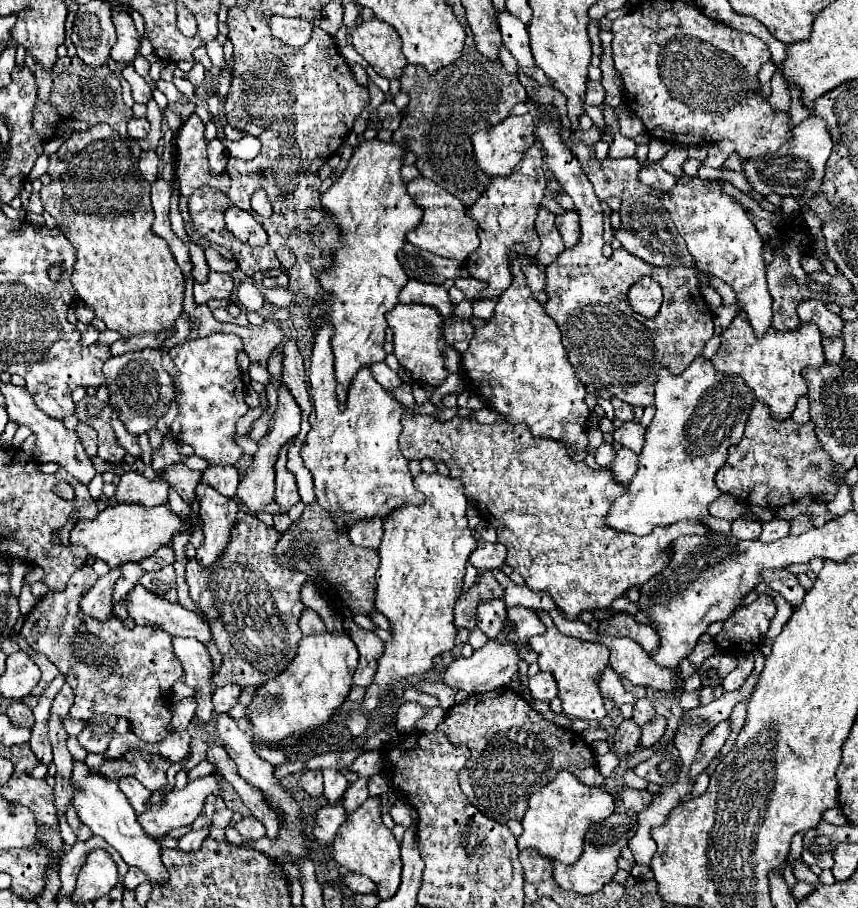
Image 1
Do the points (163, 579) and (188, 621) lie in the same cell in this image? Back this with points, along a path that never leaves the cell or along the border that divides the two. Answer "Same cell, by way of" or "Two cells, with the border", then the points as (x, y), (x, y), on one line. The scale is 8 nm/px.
Two cells, with the border (139, 583), (142, 586), (144, 586), (144, 588), (150, 590), (150, 592), (156, 594), (156, 596), (166, 598), (168, 602), (178, 602)

